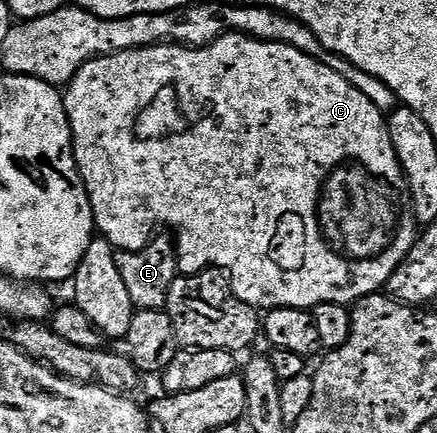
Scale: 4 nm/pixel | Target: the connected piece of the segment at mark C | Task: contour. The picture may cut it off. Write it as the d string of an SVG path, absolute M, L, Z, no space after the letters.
M236 32L225 33L219 39L212 41L210 45L194 47L178 43L162 43L160 45L148 45L142 49L128 49L118 53L108 53L105 57L92 57L90 61L83 63L83 67L79 67L79 71L73 76L72 81L64 90L63 96L65 98L65 110L69 116L69 126L73 132L75 159L89 192L96 232L104 240L111 242L114 250L139 251L149 245L155 234L160 230L157 229L160 225L166 225L167 228L174 229L174 231L169 231L175 234L177 267L182 274L196 274L212 268L225 269L229 273L234 295L243 303L252 305L258 311L268 311L279 307L299 307L300 309L312 310L313 306L319 303L339 303L340 305L352 306L360 301L362 297L369 297L372 293L382 292L388 286L391 275L395 275L395 271L403 263L403 259L411 251L413 244L417 242L419 226L417 220L413 218L409 199L409 184L405 178L403 167L395 155L395 147L391 143L386 114L381 113L379 107L375 107L375 103L371 103L371 99L367 99L367 95L363 95L363 91L359 91L354 85L347 83L347 79L343 79L343 75L339 75L339 71L331 71L331 67L324 65L318 57L307 55L287 43L264 41L259 37L250 36L248 33Z

